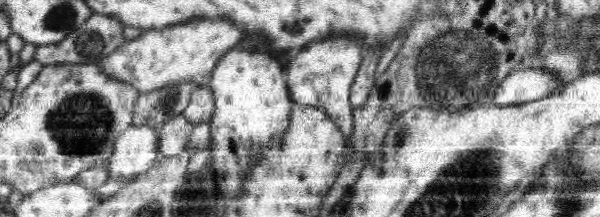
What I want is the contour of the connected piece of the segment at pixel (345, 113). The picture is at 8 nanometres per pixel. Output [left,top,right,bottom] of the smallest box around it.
[284,40,362,137]

